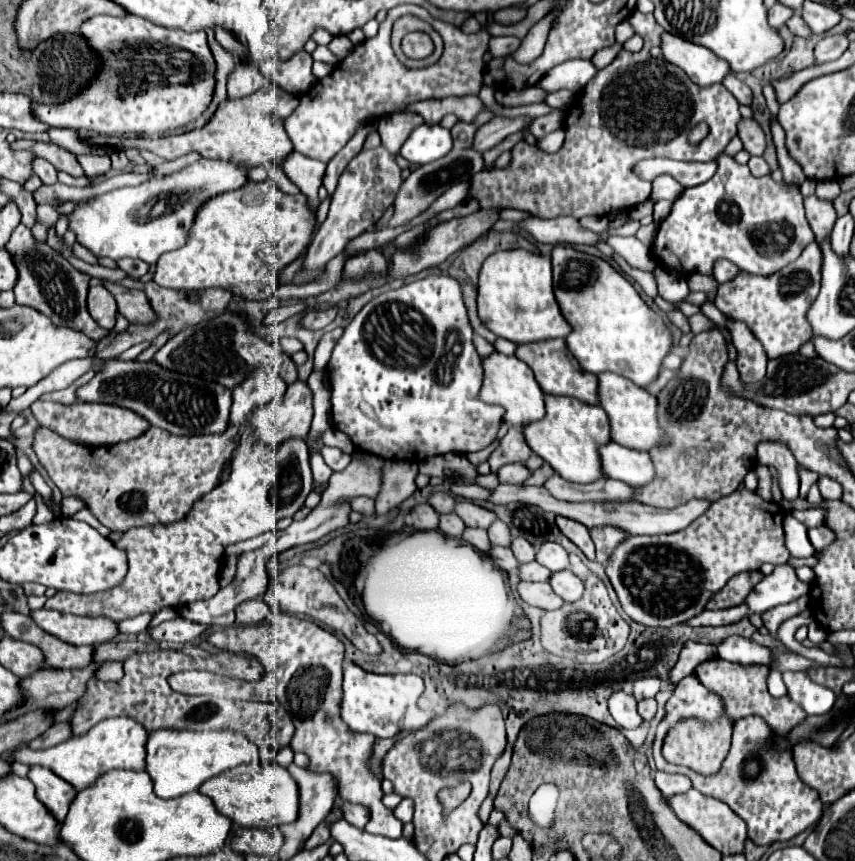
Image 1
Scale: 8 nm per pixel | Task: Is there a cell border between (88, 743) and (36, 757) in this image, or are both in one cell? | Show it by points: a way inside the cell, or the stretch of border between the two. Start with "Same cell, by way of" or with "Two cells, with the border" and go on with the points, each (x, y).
Same cell, by way of (62, 752)

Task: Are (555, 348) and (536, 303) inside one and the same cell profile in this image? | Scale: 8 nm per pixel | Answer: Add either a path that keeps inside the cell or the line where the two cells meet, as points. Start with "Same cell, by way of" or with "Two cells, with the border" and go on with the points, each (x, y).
Two cells, with the border (517, 344), (529, 342), (542, 342), (546, 339), (565, 338)

